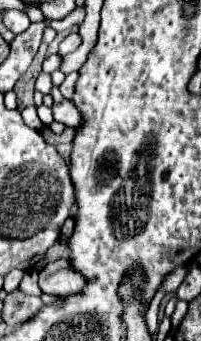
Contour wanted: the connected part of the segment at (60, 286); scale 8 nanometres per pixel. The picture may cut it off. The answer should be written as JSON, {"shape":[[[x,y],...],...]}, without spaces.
{"shape":[[[59,258],[49,262],[39,274],[39,288],[45,294],[55,296],[71,296],[79,294],[87,286],[87,278],[79,274],[69,258]]]}

